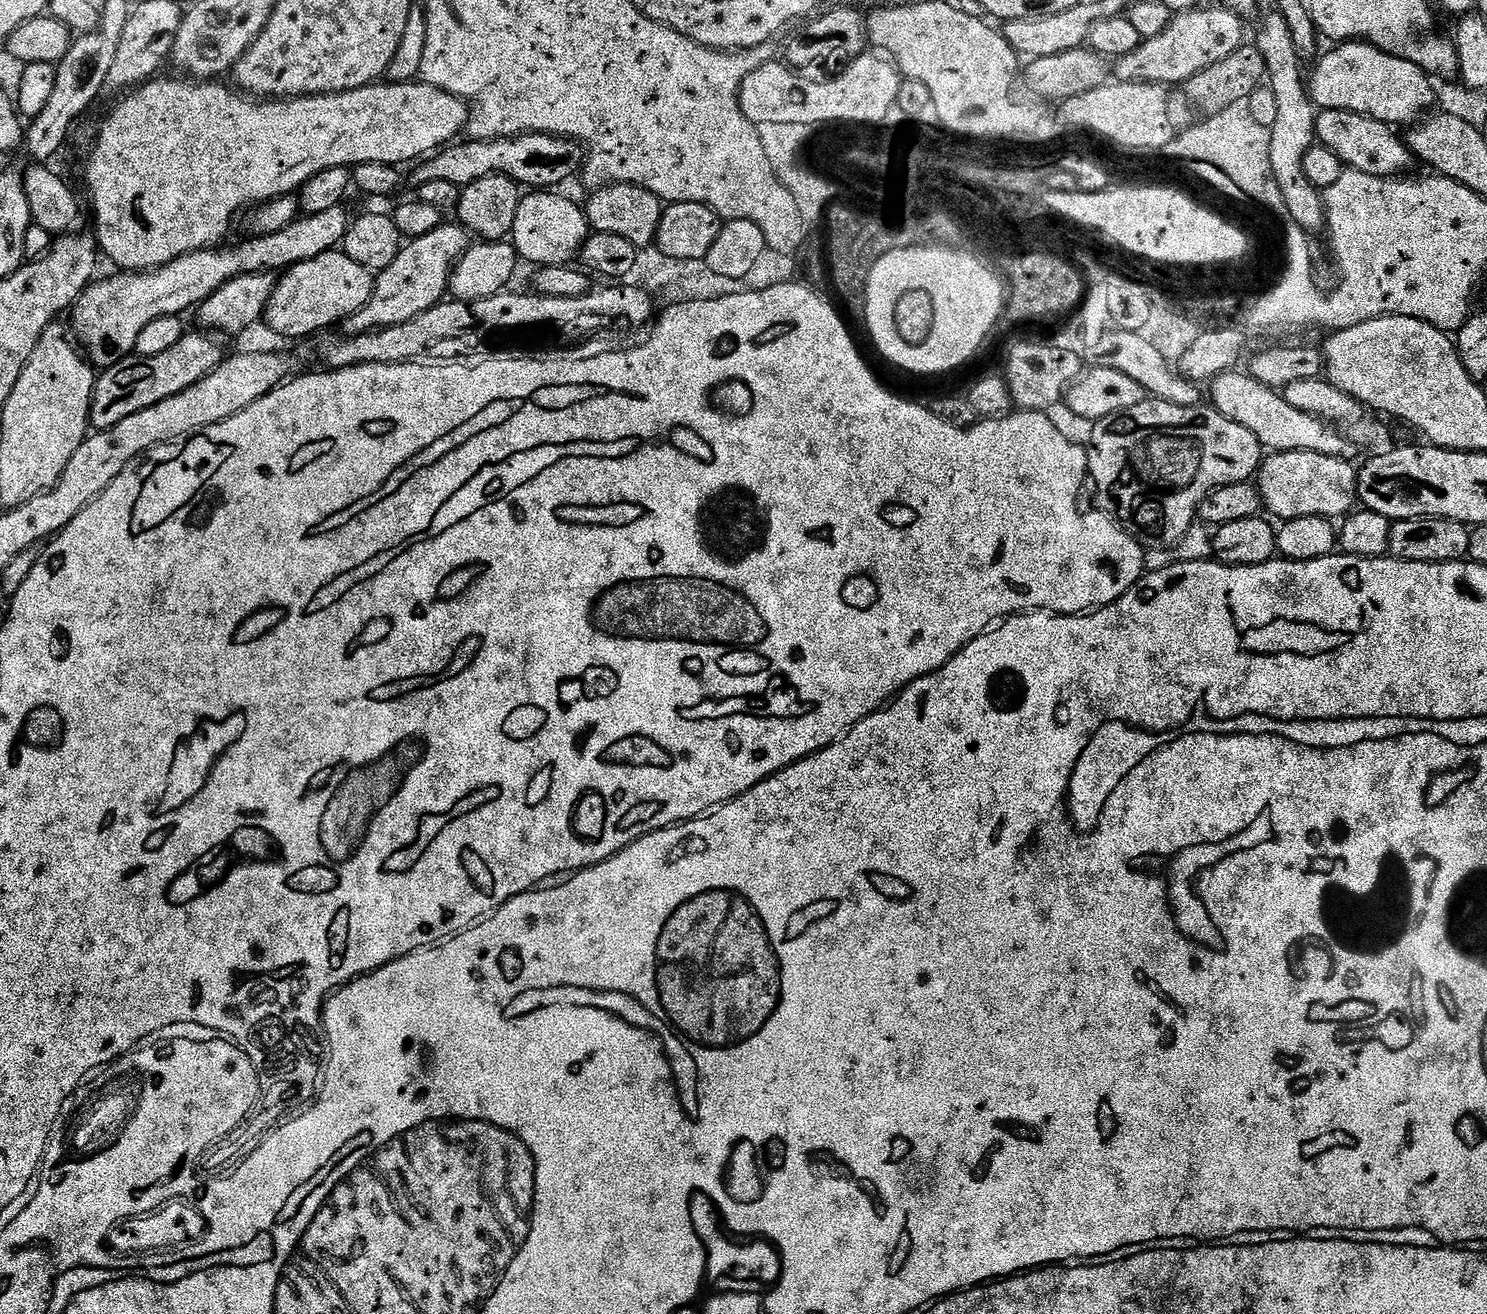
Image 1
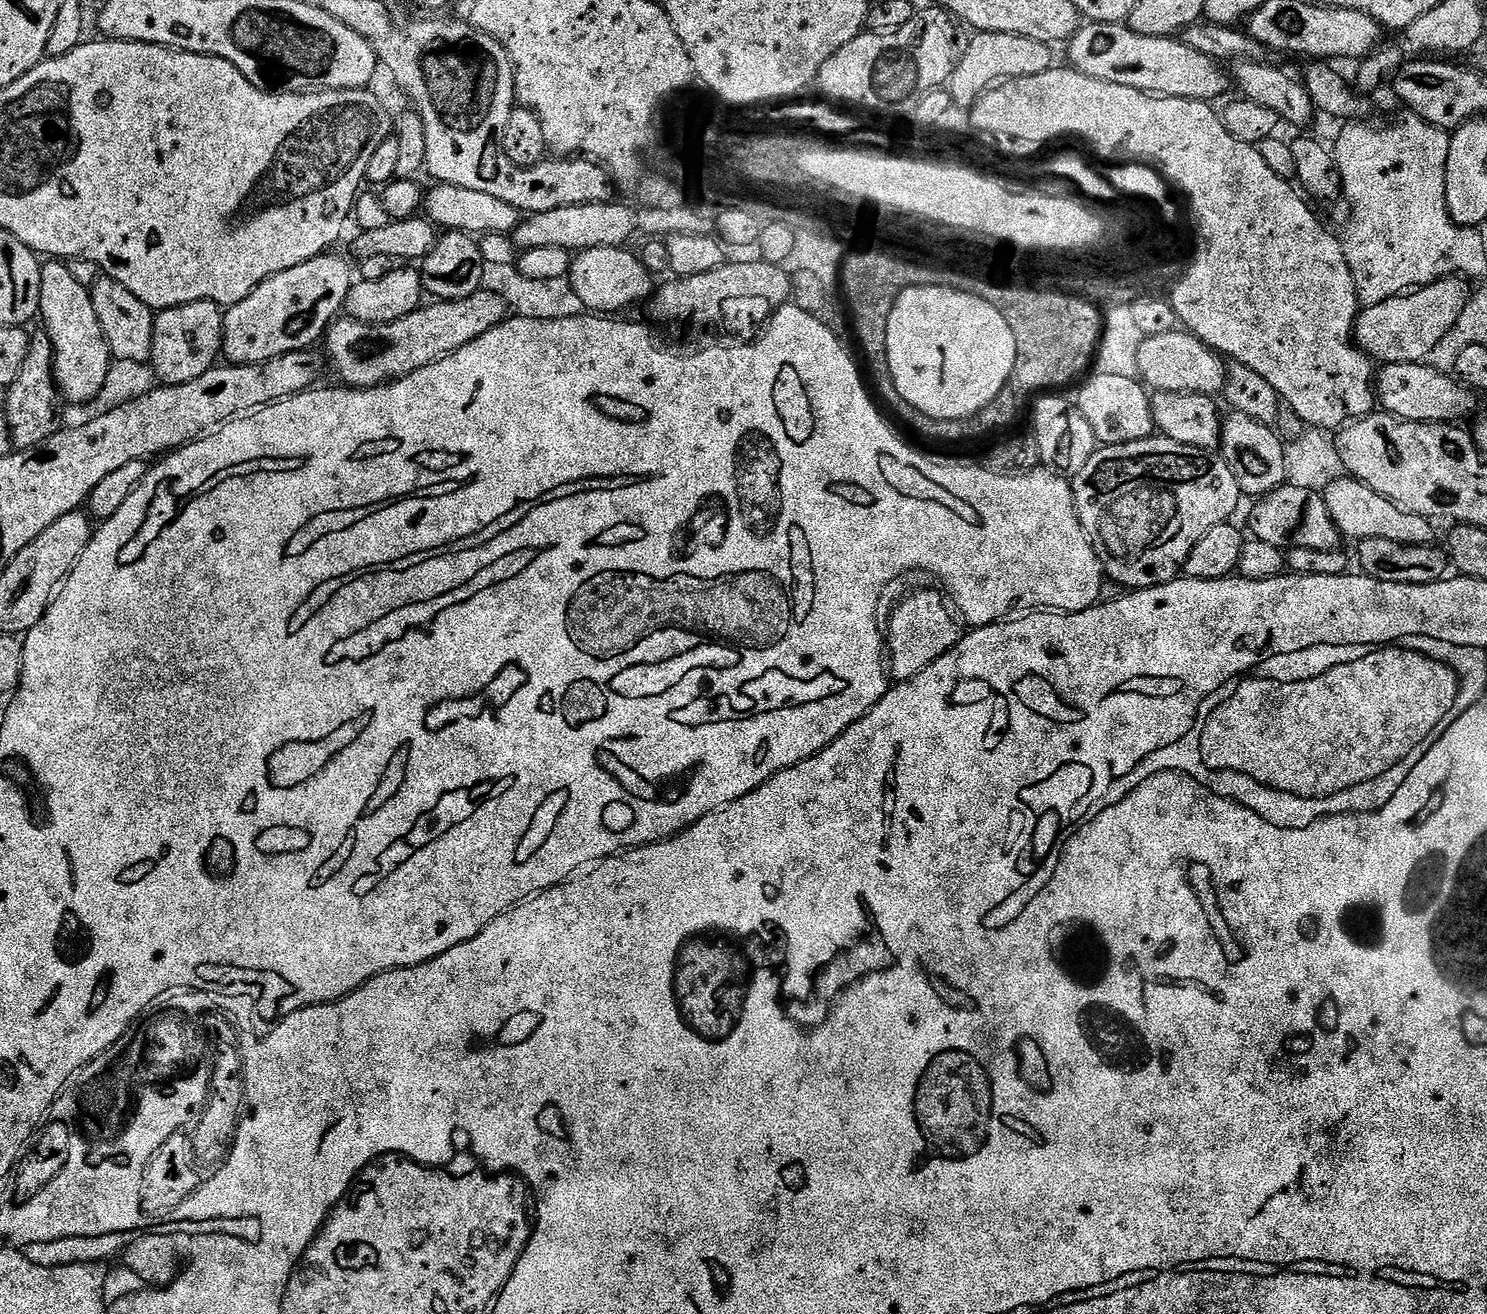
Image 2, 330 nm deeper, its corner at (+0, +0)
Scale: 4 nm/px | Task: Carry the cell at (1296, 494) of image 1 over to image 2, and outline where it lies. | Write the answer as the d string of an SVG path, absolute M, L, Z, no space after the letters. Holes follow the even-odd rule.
M1347 474L1330 482L1327 488L1323 490L1322 495L1326 502L1326 510L1330 510L1330 518L1334 518L1334 526L1338 526L1341 537L1348 539L1349 536L1352 542L1359 542L1366 538L1390 538L1390 542L1422 546L1423 544L1433 543L1437 539L1435 537L1436 532L1432 529L1433 521L1429 517L1410 514L1406 510L1394 506L1394 502L1390 502L1390 498L1382 498L1382 494L1370 490L1370 486L1366 486L1361 480L1353 480Z

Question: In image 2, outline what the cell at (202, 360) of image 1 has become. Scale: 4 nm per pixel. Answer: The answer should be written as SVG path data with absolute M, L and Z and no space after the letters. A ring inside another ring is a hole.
M325 254L302 262L285 272L266 278L242 302L224 312L224 345L222 356L229 365L261 364L288 352L303 352L325 339L330 325L341 315L348 292L354 283L354 268L340 256Z

